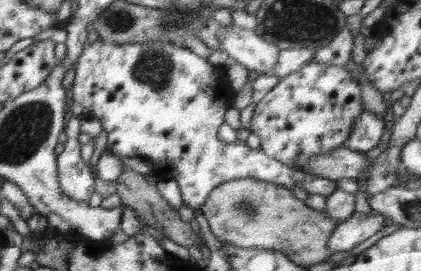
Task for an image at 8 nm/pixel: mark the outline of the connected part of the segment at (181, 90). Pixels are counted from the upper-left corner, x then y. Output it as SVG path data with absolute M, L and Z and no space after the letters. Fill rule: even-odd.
M98 38L93 43L87 43L85 52L77 63L75 84L72 86L73 100L101 120L102 128L107 132L106 146L113 151L113 155L143 157L155 168L166 168L167 178L173 178L178 183L184 205L196 215L201 214L201 208L205 206L213 189L237 178L253 177L288 186L290 189L301 188L309 195L321 194L328 197L333 194L337 189L333 179L285 166L274 156L267 156L260 149L252 149L239 141L227 143L219 140L218 128L223 124L225 112L233 102L233 90L227 86L226 69L209 64L185 46L169 42L113 43Z

